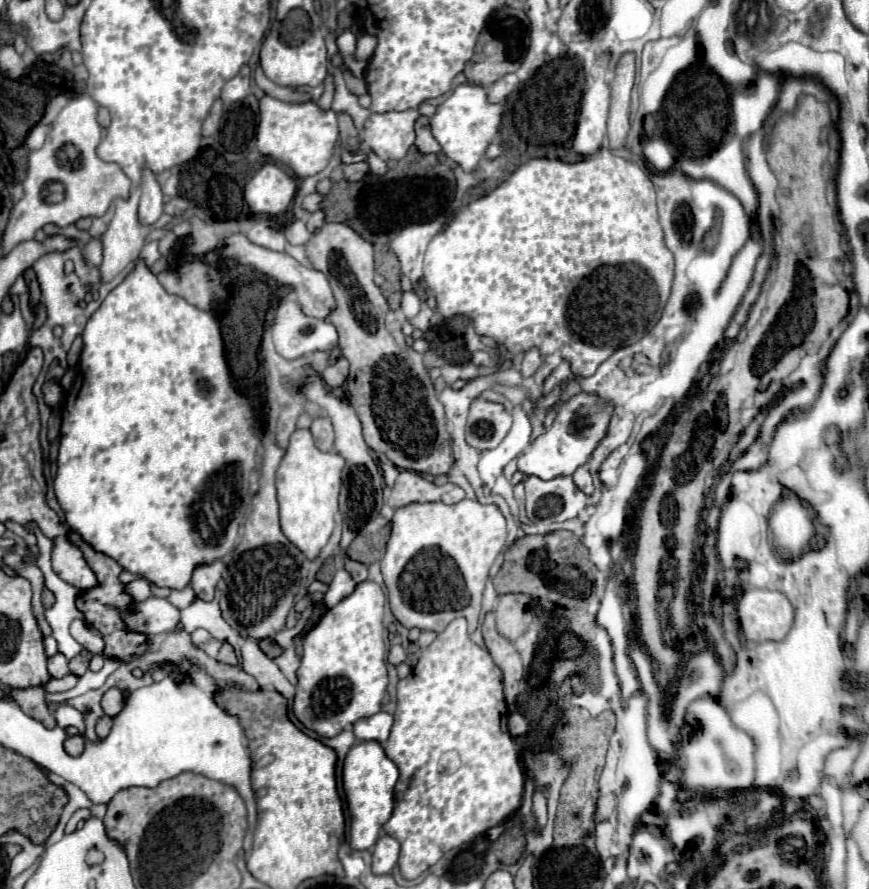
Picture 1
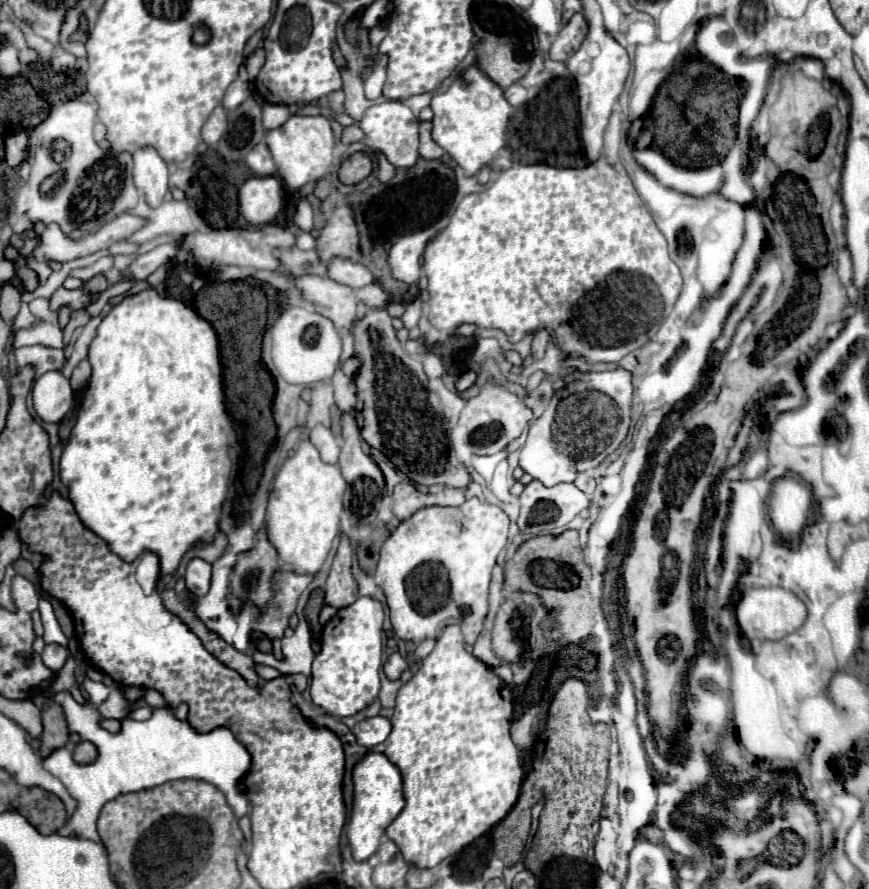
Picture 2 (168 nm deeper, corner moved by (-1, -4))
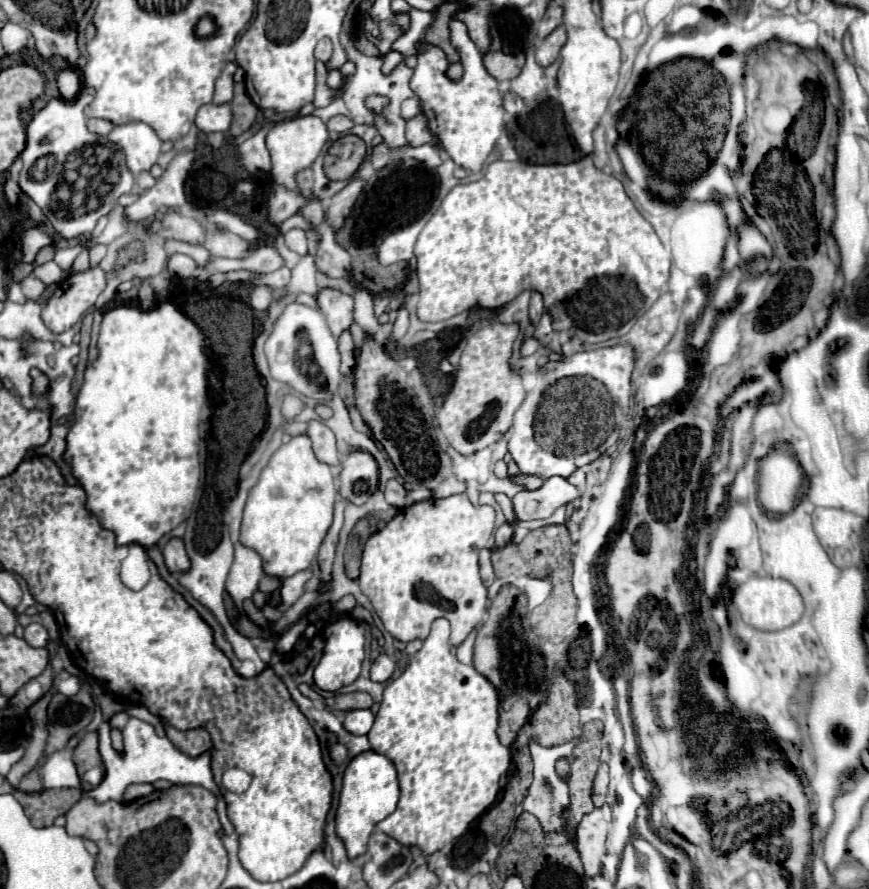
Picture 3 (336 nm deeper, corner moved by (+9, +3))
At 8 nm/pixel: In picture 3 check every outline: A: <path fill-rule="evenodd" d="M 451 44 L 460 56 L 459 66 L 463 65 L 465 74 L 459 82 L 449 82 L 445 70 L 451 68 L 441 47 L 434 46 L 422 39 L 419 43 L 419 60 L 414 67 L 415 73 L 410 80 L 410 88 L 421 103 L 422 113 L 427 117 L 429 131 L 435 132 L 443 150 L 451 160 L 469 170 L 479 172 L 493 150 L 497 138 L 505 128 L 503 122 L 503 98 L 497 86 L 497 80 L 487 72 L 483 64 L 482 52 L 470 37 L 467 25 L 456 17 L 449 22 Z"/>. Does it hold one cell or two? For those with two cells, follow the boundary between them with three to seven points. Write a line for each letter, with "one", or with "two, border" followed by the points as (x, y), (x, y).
A: one

